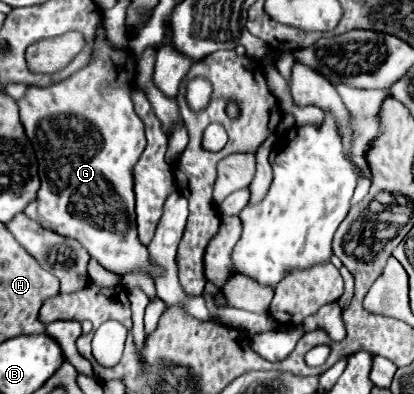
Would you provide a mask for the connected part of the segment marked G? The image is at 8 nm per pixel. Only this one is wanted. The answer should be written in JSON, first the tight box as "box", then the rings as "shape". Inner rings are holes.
{"box":[18,25,158,275],"shape":[[[104,25],[96,31],[96,51],[92,63],[72,77],[48,85],[48,87],[30,87],[28,93],[18,101],[20,119],[26,129],[28,139],[36,151],[38,173],[42,187],[38,197],[24,209],[24,213],[38,221],[42,227],[50,231],[76,239],[80,245],[92,245],[92,259],[96,259],[102,267],[112,273],[126,275],[134,269],[144,269],[146,273],[156,273],[158,267],[150,263],[146,247],[138,241],[136,233],[136,213],[134,213],[134,195],[132,195],[132,167],[136,159],[142,155],[144,141],[144,125],[140,117],[134,113],[134,105],[130,101],[132,79],[126,73],[132,71],[134,79],[134,57],[130,51],[116,51],[108,39]]]}

